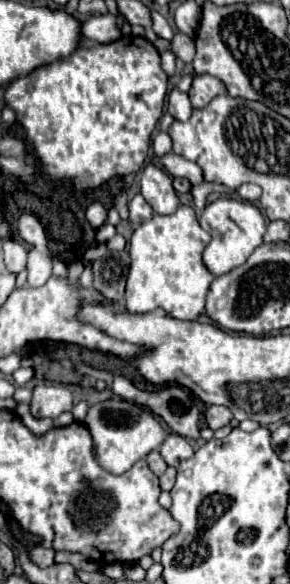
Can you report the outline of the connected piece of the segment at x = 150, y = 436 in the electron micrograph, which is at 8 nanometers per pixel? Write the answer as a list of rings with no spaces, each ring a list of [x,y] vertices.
[[[106,400],[90,406],[84,424],[94,438],[94,454],[98,464],[112,474],[124,474],[132,468],[134,462],[144,458],[148,452],[160,448],[166,438],[166,432],[154,418],[154,414],[128,400]]]

